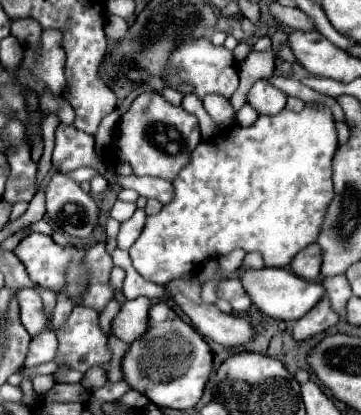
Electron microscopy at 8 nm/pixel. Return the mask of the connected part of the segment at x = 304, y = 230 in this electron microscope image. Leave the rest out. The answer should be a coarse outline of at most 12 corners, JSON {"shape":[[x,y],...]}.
{"shape":[[325,105],[199,143],[129,249],[167,285],[235,249],[315,243]]}

